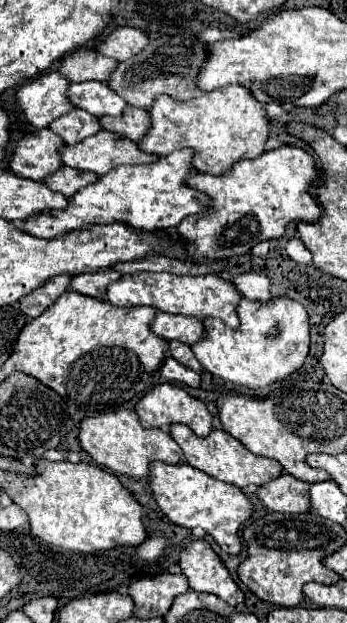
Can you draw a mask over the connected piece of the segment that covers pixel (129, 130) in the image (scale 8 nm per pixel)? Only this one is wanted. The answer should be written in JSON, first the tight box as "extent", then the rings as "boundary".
{"extent":[99,106,149,142],"boundary":[[[129,106],[121,116],[99,116],[99,124],[103,130],[111,130],[137,142],[149,130],[149,114],[143,108]]]}

